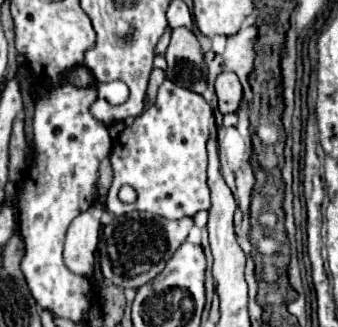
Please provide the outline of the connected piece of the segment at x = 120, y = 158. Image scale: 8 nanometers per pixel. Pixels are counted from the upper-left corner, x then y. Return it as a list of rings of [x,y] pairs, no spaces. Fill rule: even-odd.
[[[166,79],[160,89],[154,105],[146,111],[142,111],[132,125],[128,125],[118,139],[112,145],[112,169],[114,169],[114,181],[106,197],[106,209],[114,215],[124,215],[128,211],[146,211],[152,215],[160,215],[166,219],[182,219],[182,217],[194,217],[200,209],[210,209],[210,193],[206,185],[206,145],[210,127],[214,127],[214,115],[210,105],[204,101],[202,95],[192,93],[184,87],[174,85],[170,79]],[[122,185],[130,185],[136,191],[134,203],[122,203],[118,197],[118,191]]]

